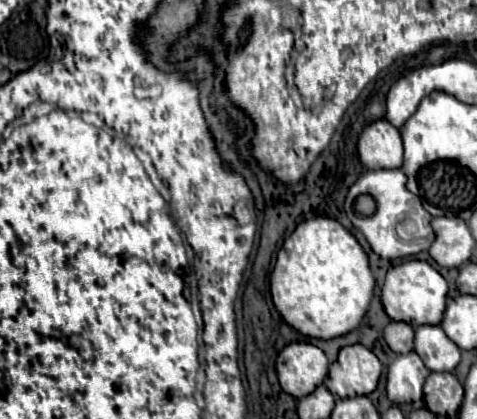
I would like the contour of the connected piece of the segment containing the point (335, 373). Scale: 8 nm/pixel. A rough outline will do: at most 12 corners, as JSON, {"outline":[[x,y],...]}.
{"outline":[[361,344],[341,348],[325,386],[339,398],[371,394],[381,362]]}

